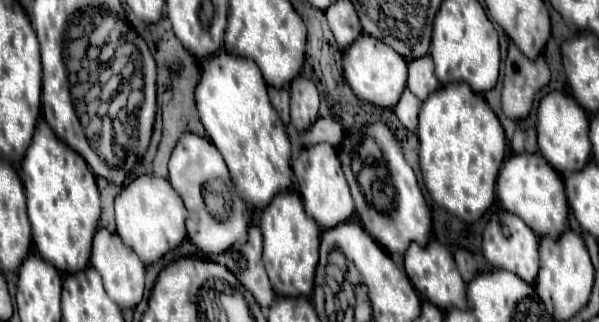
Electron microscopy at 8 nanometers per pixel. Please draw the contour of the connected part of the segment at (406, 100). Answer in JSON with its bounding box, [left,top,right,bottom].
[393,90,421,132]

